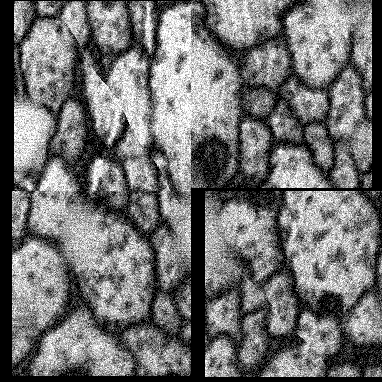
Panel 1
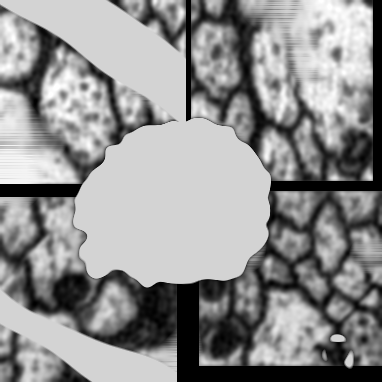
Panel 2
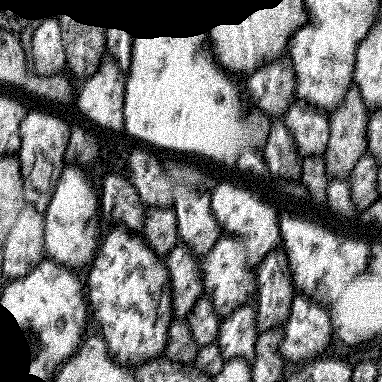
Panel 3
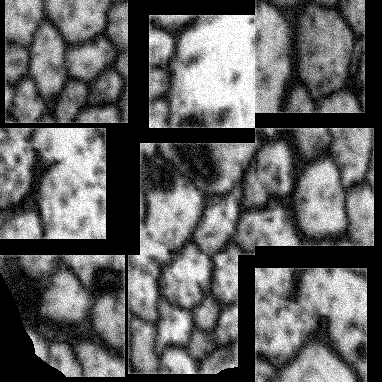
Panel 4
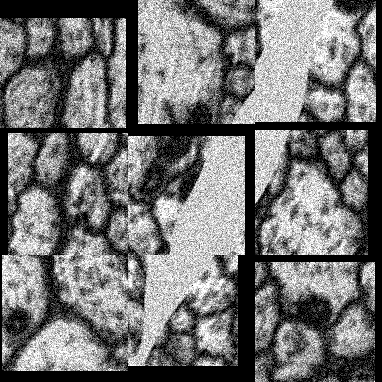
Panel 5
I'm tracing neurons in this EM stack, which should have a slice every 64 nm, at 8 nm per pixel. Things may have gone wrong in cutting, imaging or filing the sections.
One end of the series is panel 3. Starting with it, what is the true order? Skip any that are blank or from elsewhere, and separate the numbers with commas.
3, 1, 4, 5, 2

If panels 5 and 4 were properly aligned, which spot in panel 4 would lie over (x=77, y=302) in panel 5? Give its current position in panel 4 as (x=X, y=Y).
(x=303, y=333)

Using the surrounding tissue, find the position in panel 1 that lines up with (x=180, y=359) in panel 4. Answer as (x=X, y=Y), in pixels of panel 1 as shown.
(x=214, y=353)

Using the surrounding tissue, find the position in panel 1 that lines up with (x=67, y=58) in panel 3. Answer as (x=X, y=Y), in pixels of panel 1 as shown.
(x=93, y=31)

